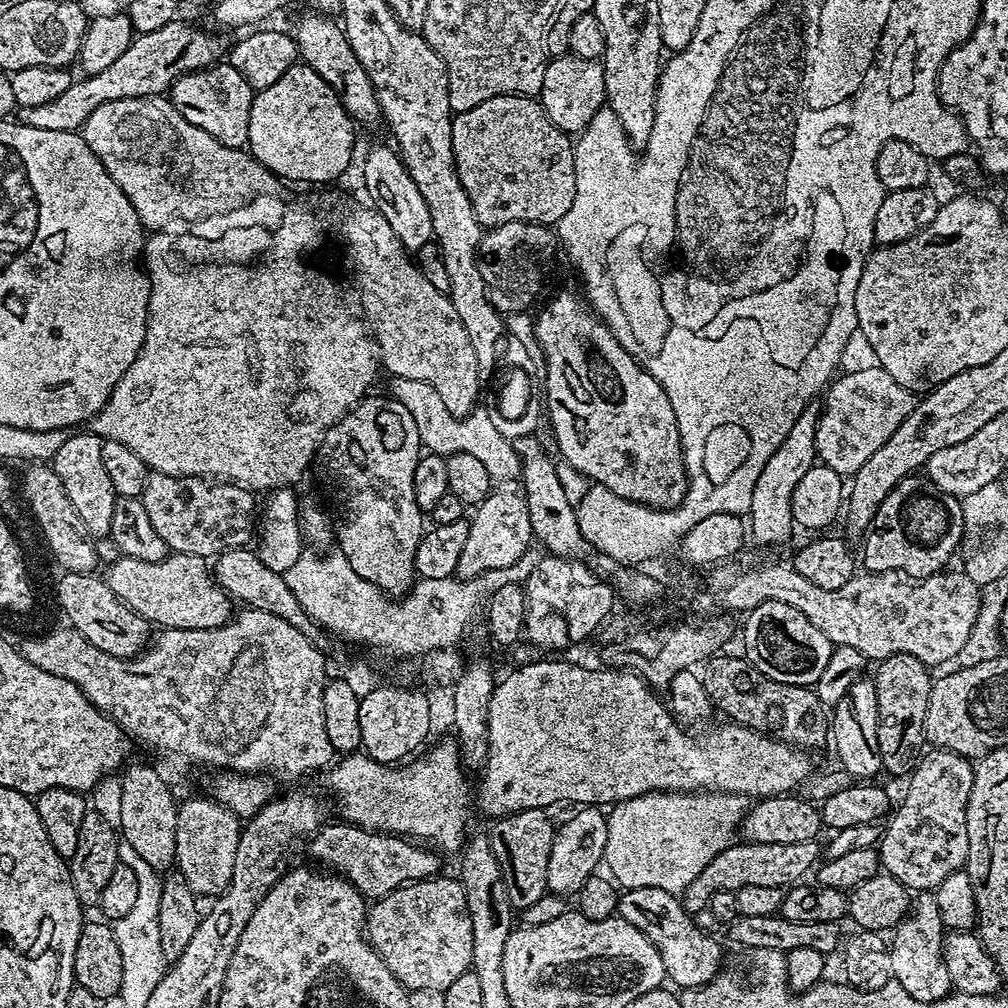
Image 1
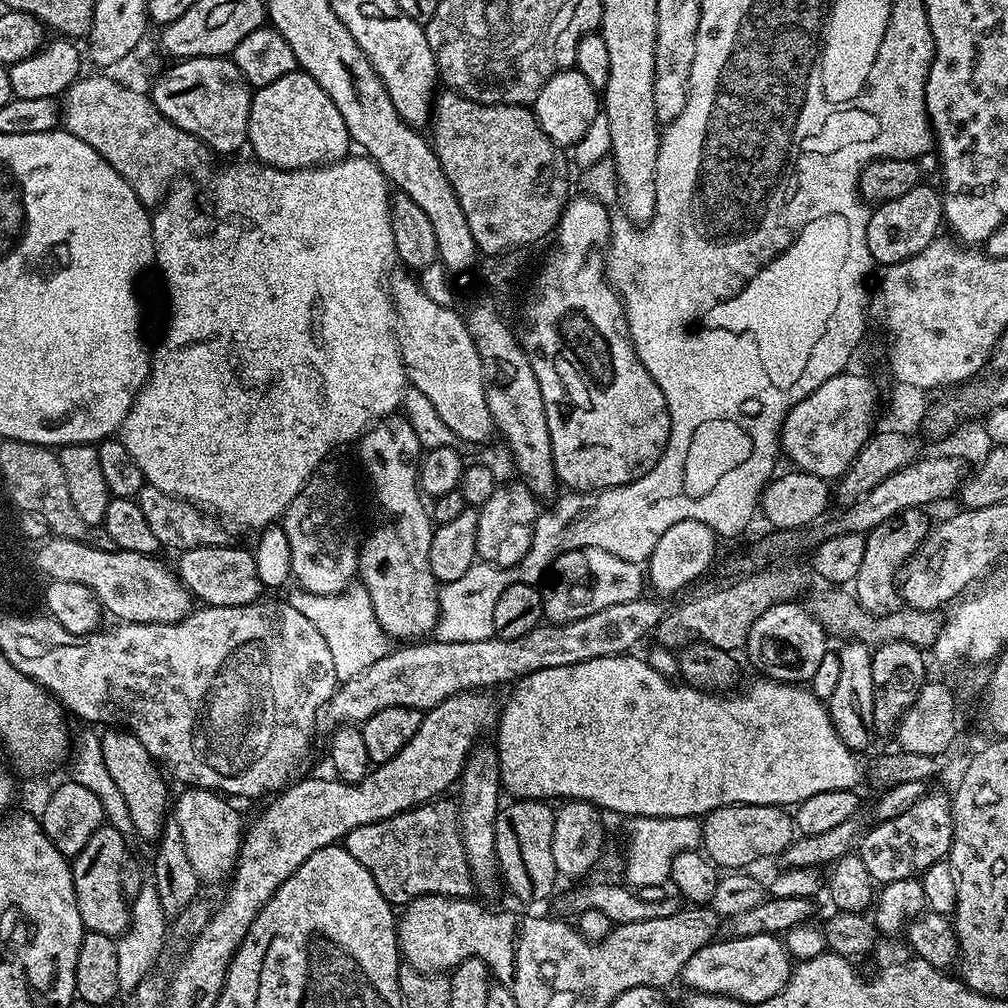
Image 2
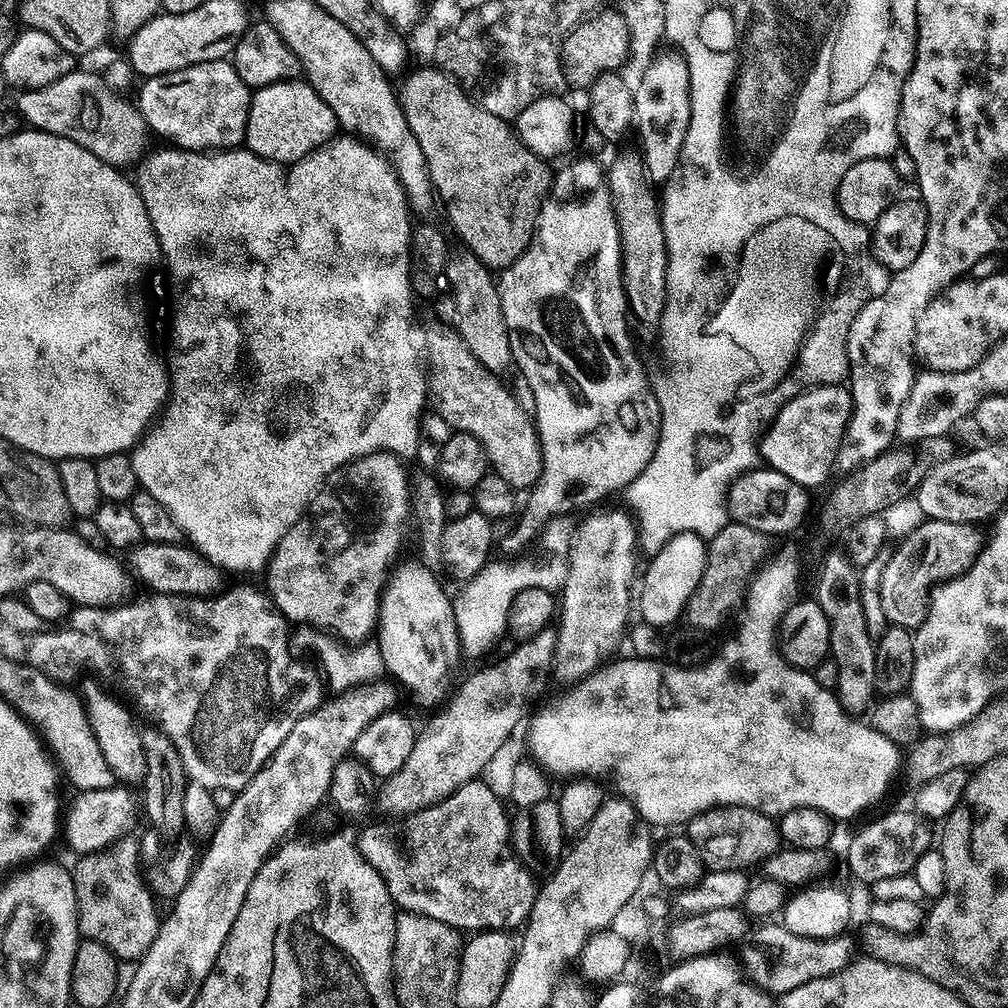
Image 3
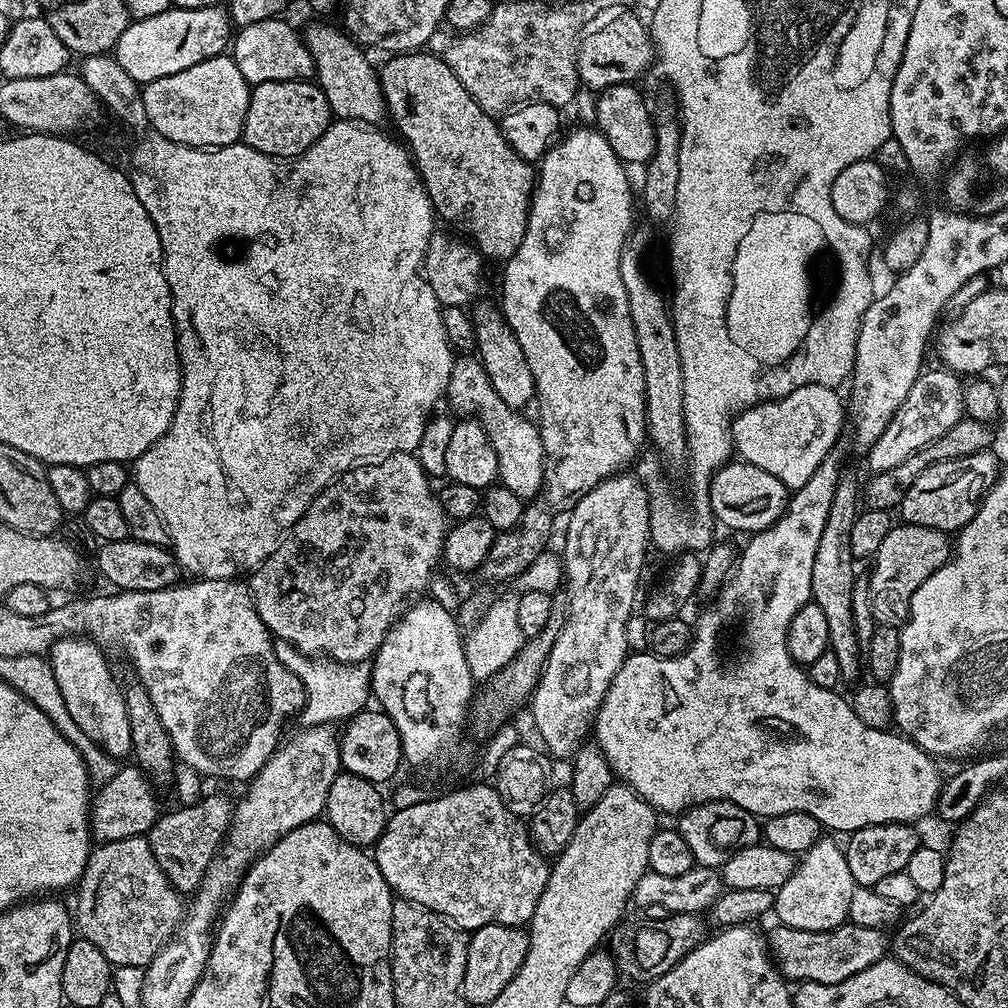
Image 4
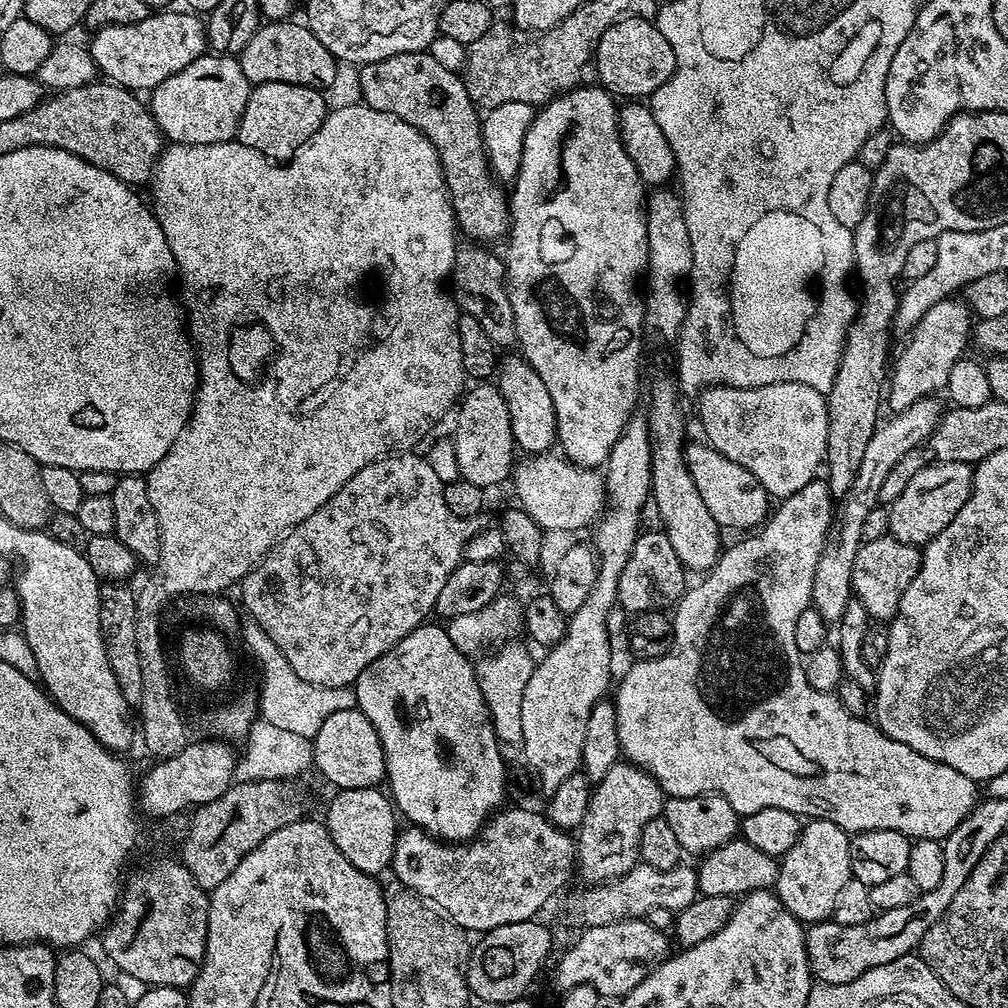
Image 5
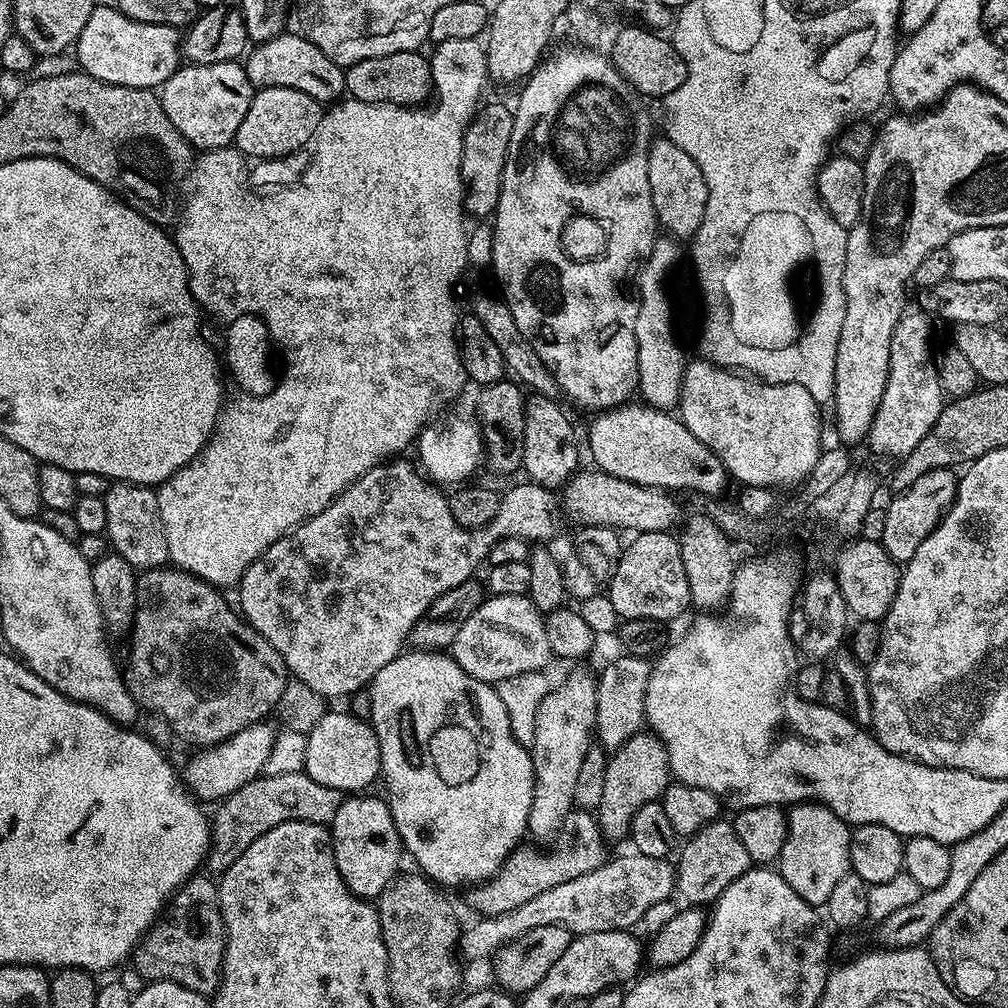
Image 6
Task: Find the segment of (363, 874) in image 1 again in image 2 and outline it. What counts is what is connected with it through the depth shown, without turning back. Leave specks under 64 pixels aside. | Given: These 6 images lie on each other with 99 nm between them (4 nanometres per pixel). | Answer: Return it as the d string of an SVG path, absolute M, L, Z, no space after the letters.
M437 798L366 826L358 826L344 835L342 846L378 882L378 890L393 906L407 906L424 895L471 897L474 881L462 846L460 814L448 798Z

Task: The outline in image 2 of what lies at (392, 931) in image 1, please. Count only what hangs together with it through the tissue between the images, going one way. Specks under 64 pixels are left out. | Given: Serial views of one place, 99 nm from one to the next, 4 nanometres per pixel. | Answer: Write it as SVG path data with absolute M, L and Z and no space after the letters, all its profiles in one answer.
M424 895L412 900L403 912L397 921L397 944L400 947L401 957L407 965L419 972L444 974L452 971L462 961L484 954L488 948L488 939L491 938L492 931L496 928L495 914L474 903L473 899L465 897Z

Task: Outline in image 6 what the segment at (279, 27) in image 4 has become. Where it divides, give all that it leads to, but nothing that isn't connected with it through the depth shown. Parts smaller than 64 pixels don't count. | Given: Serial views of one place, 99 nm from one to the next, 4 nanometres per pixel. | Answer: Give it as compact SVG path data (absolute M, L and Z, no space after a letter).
M285 30L268 41L257 43L247 53L243 65L253 89L289 88L290 90L302 90L310 94L310 98L321 102L339 101L346 92L344 68L335 64L330 58L326 58L326 54L322 54L322 50L314 46L314 42L291 31Z

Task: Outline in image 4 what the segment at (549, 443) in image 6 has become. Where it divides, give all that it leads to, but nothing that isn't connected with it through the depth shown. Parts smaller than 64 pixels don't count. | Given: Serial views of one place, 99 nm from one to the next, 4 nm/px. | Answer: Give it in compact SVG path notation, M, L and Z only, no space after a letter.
M477 303L470 312L476 335L475 351L478 353L480 365L486 370L498 398L502 398L506 406L524 410L528 403L531 405L536 399L534 374L526 363L526 354L522 354L522 346L518 346L514 330L510 330L510 326L504 321L503 311L497 305L495 308L492 304L484 303Z

